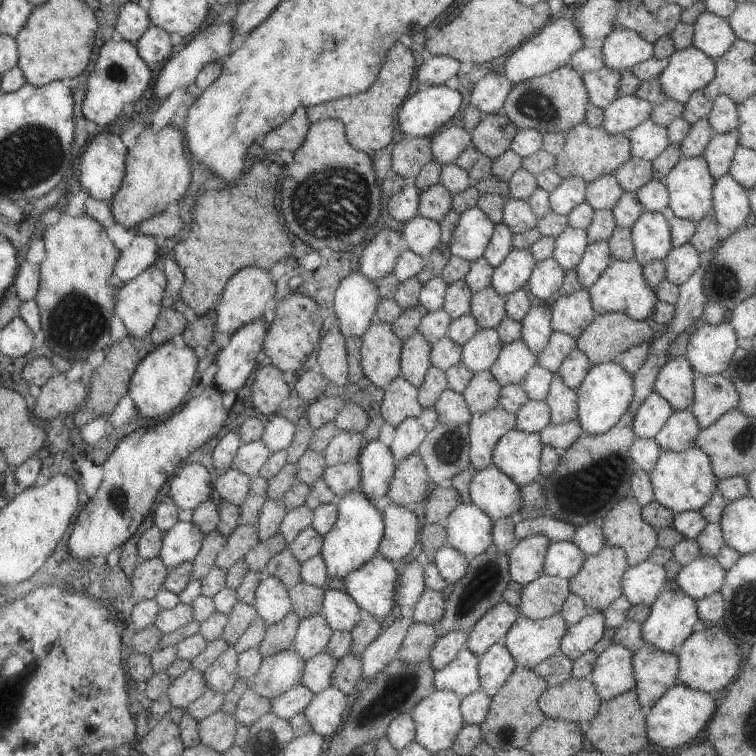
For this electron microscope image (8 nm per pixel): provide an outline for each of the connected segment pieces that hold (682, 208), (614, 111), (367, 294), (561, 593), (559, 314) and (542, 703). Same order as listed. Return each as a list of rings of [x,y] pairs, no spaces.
[[[700,156],[678,161],[662,184],[668,195],[667,214],[697,224],[712,210],[714,179]]]
[[[624,95],[603,109],[600,128],[608,134],[626,134],[648,119],[653,105],[634,95]]]
[[[357,272],[339,282],[332,297],[332,308],[335,326],[345,340],[363,335],[372,323],[379,300],[376,286]]]
[[[540,575],[522,588],[517,610],[529,619],[545,619],[558,613],[569,594],[567,579]]]
[[[581,288],[569,295],[560,296],[550,306],[550,328],[571,336],[574,340],[591,323],[595,316],[588,290]]]
[[[570,677],[556,686],[547,686],[536,704],[546,718],[584,726],[595,717],[601,701],[589,680]]]

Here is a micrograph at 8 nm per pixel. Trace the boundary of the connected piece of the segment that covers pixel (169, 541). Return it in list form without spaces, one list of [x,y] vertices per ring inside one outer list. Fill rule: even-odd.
[[[178,521],[163,533],[158,558],[165,569],[171,571],[197,555],[203,538],[204,535],[191,522]]]

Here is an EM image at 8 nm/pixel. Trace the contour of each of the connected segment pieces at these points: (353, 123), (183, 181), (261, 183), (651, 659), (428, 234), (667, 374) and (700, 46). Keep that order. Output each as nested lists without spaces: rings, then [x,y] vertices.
[[[395,44],[387,52],[385,62],[369,88],[355,95],[343,96],[336,100],[307,107],[308,122],[311,124],[322,119],[339,120],[344,125],[347,143],[352,148],[369,155],[383,150],[393,140],[396,113],[406,98],[410,79],[415,70],[412,52],[401,44]]]
[[[149,124],[141,128],[136,137],[135,144],[126,150],[124,178],[109,201],[114,223],[124,228],[134,228],[143,220],[160,214],[171,202],[177,203],[185,196],[191,175],[183,150],[184,135],[179,128],[164,125],[154,131]]]
[[[270,161],[253,162],[249,170],[243,172],[241,178],[237,178],[235,182],[225,184],[225,188],[221,190],[205,190],[195,198],[195,204],[191,208],[189,204],[187,205],[193,216],[191,226],[189,226],[189,232],[185,232],[187,236],[173,246],[173,258],[184,277],[184,282],[178,291],[178,298],[187,305],[194,316],[199,317],[214,309],[224,285],[235,272],[247,266],[269,271],[278,261],[293,254],[287,234],[283,238],[283,226],[271,202],[280,172],[279,166]]]
[[[649,644],[632,652],[630,661],[638,706],[647,712],[671,686],[677,673],[677,658]]]
[[[415,216],[402,227],[399,233],[405,240],[406,249],[418,256],[425,257],[440,244],[440,227],[438,222]]]
[[[684,356],[667,359],[654,381],[654,392],[665,400],[673,412],[689,409],[695,373]]]
[[[704,11],[692,25],[691,45],[715,60],[725,53],[736,40],[725,19]]]

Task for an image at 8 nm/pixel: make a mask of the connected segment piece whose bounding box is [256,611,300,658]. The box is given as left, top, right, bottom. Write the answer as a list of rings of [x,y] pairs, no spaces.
[[[290,611],[282,620],[269,625],[256,647],[261,658],[290,649],[299,622],[300,619]]]

